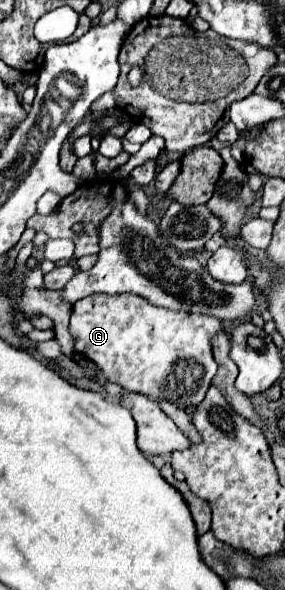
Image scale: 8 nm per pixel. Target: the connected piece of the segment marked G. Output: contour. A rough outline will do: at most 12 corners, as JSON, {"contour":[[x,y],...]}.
{"contour":[[124,295],[74,303],[76,351],[128,391],[196,407],[224,329]]}

